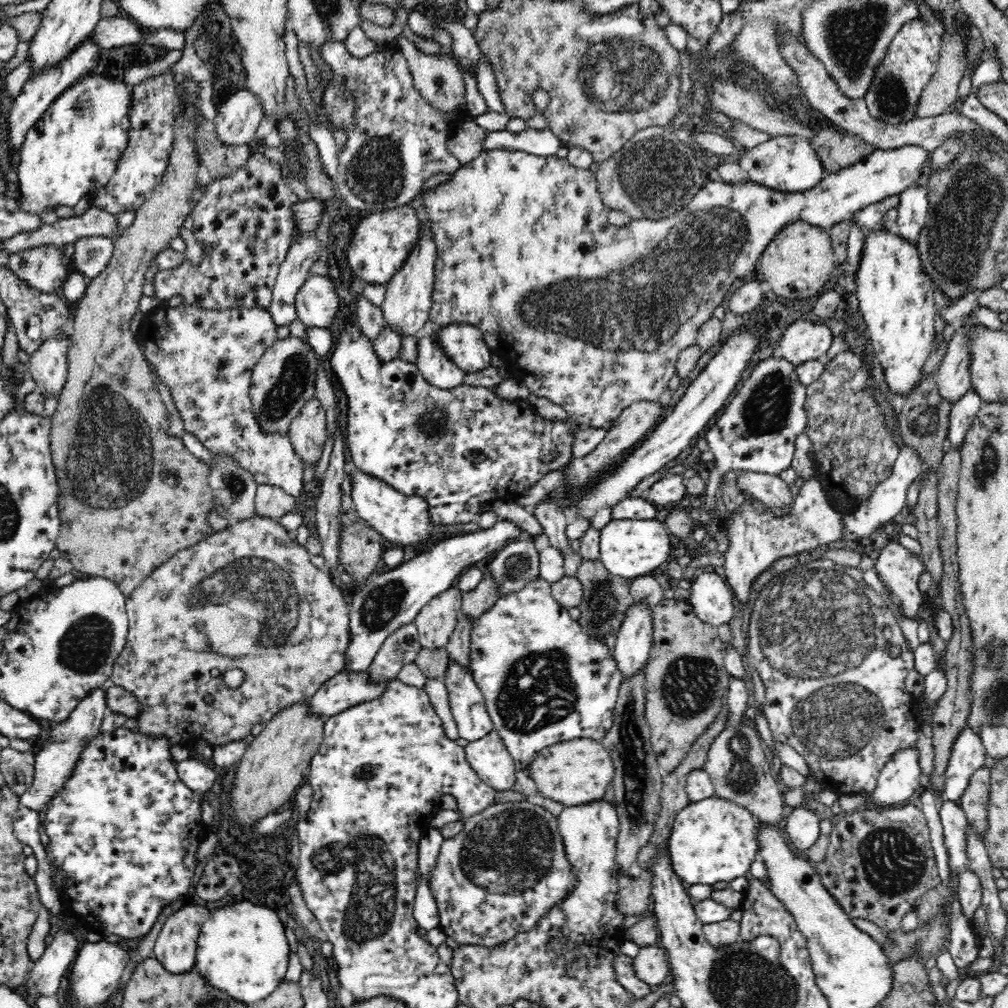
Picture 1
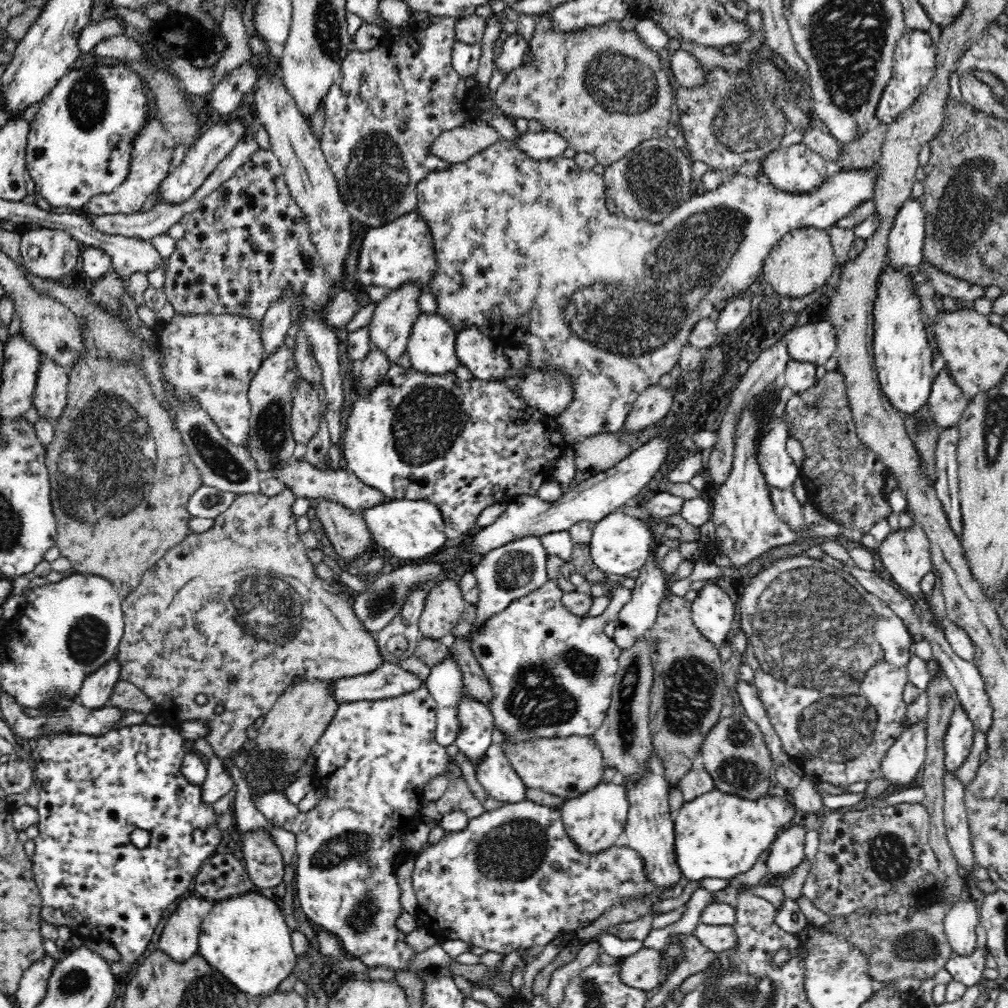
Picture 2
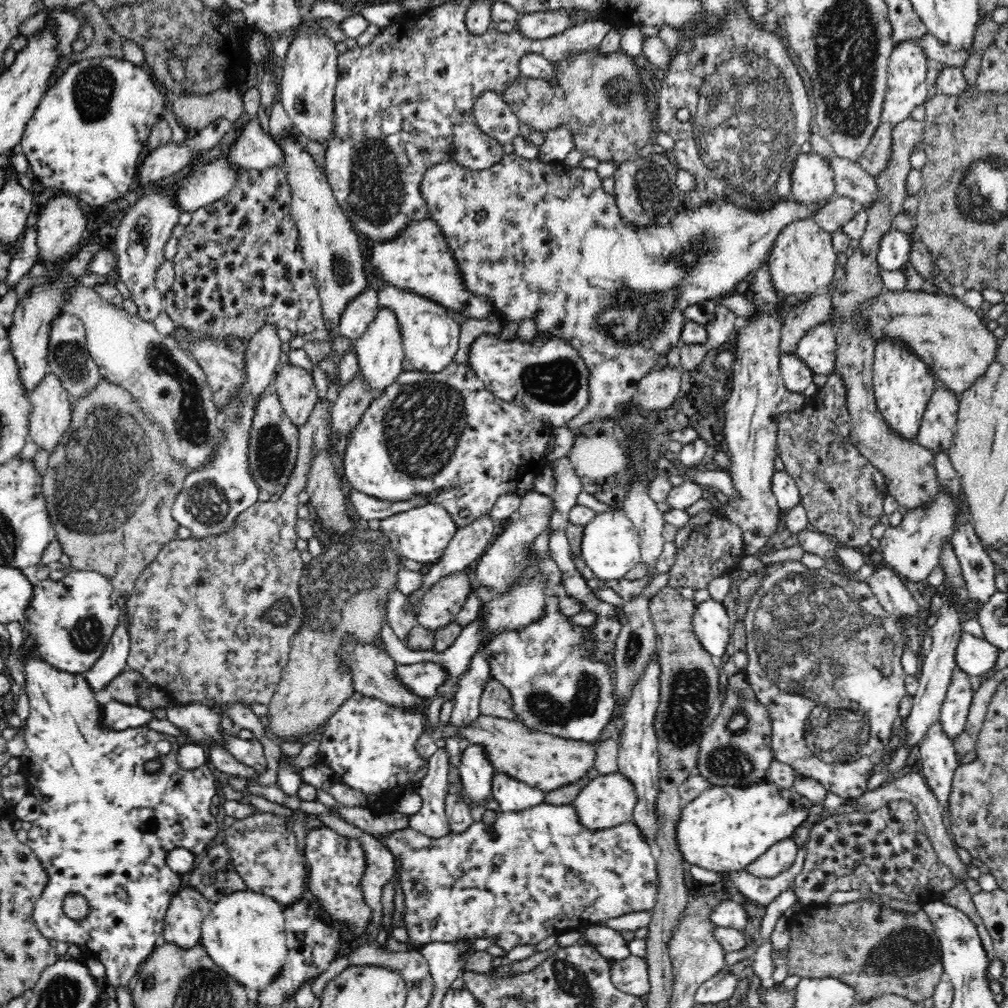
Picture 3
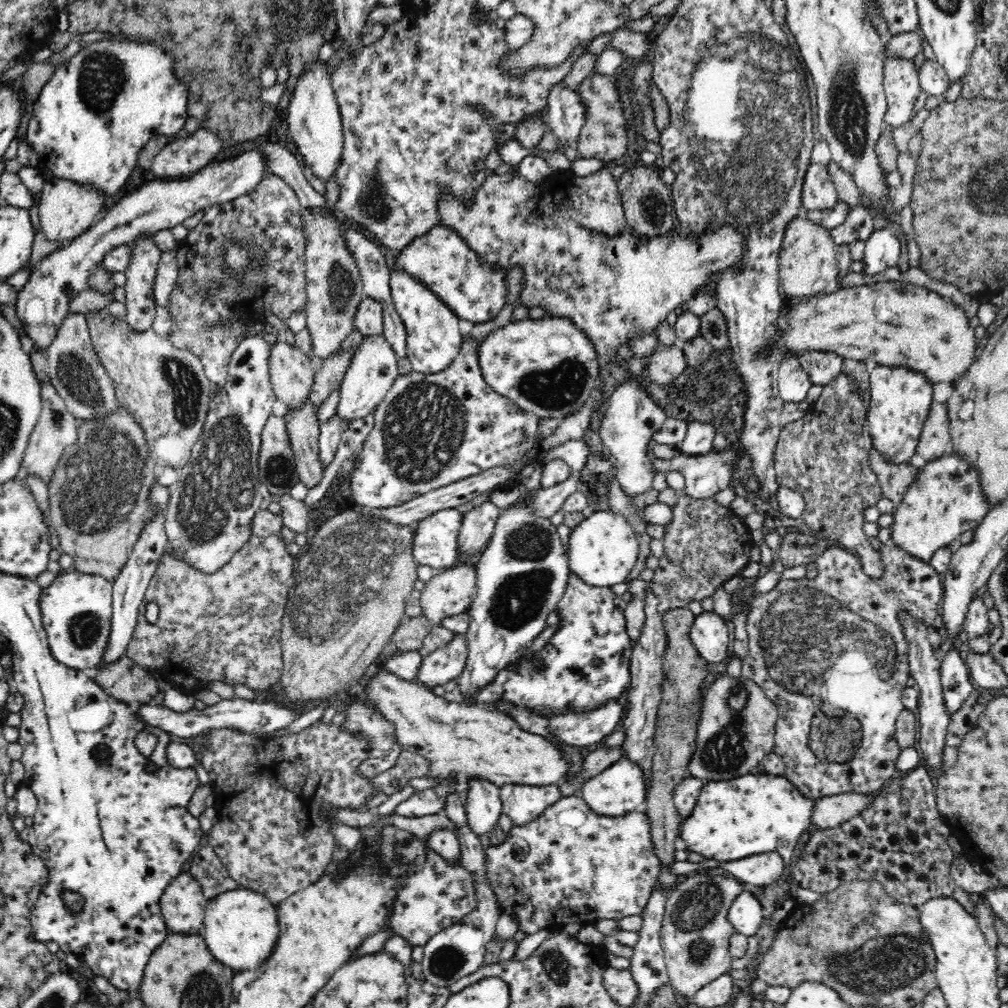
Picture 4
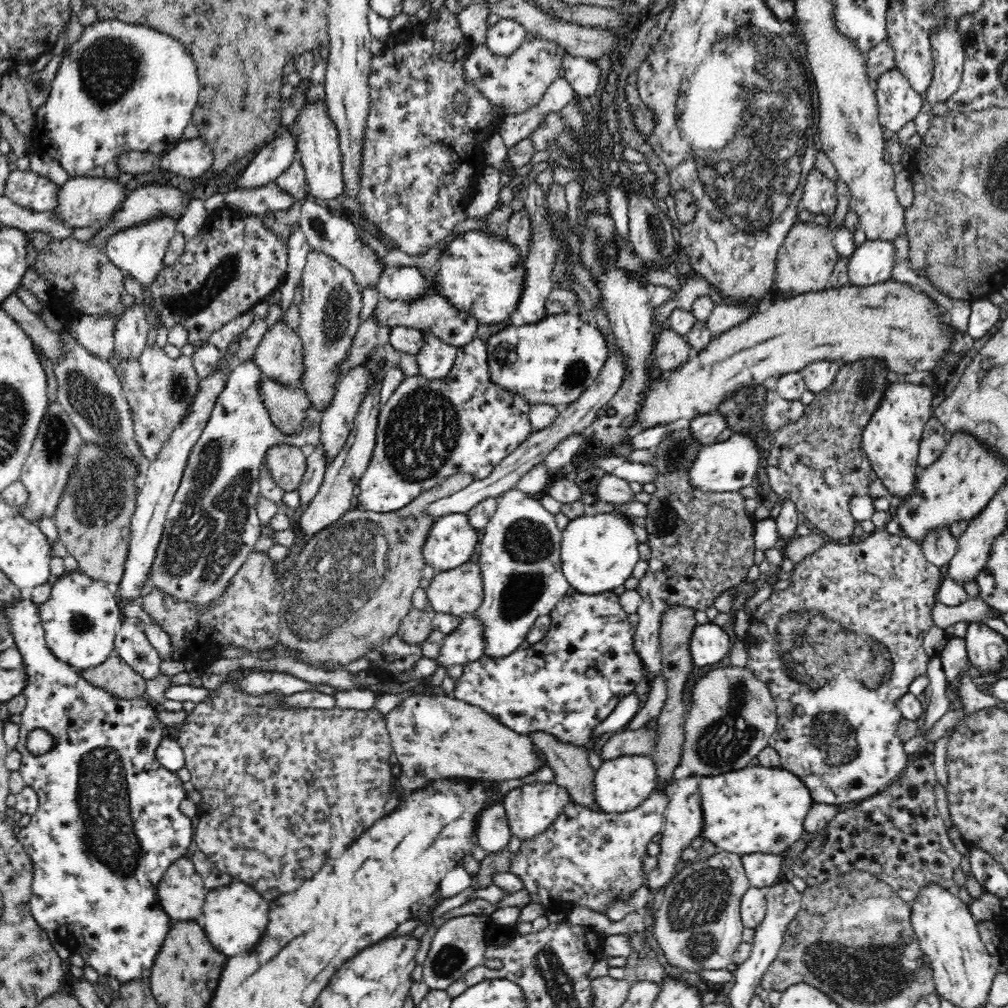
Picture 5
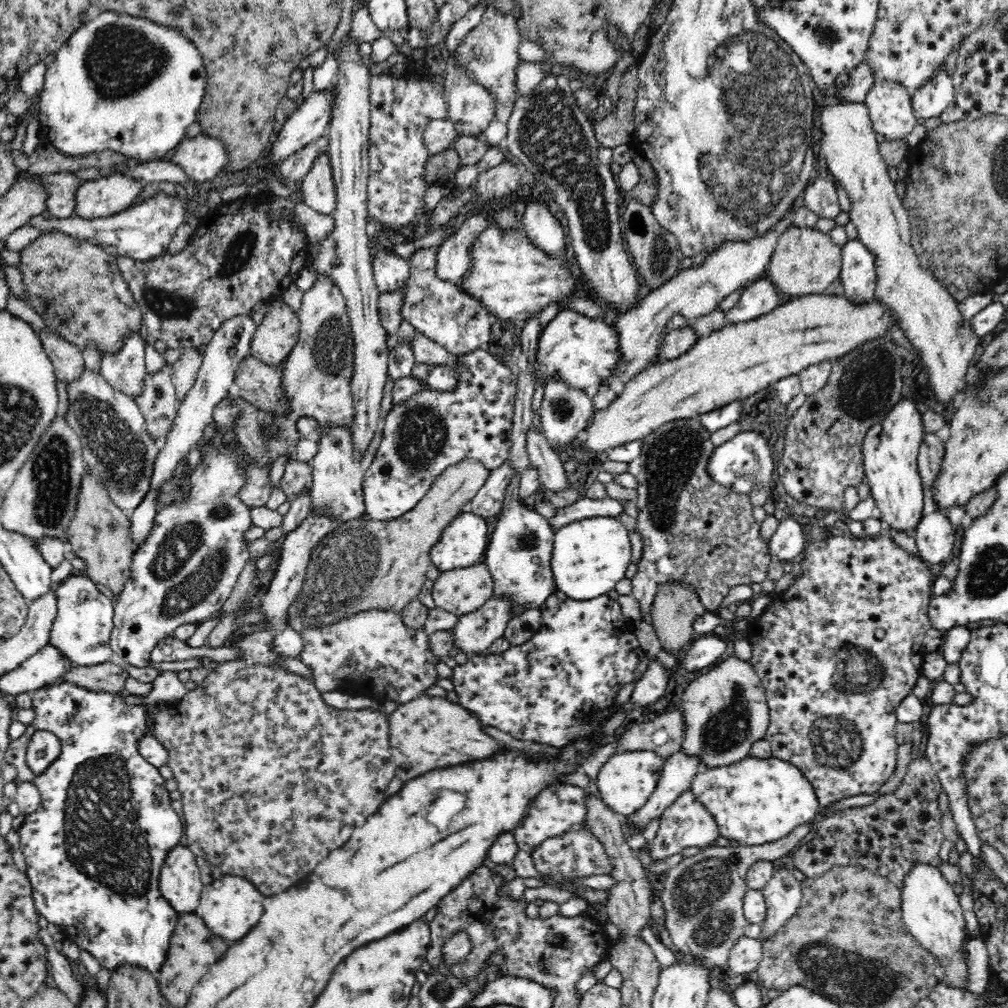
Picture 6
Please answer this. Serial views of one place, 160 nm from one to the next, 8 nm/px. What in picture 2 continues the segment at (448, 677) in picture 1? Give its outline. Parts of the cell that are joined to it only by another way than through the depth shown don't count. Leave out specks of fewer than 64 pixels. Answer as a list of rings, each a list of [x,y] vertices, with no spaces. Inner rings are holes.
[[[466,694],[461,698],[458,717],[464,730],[456,737],[454,744],[476,770],[485,759],[488,747],[495,741],[492,712],[484,703],[472,700]]]

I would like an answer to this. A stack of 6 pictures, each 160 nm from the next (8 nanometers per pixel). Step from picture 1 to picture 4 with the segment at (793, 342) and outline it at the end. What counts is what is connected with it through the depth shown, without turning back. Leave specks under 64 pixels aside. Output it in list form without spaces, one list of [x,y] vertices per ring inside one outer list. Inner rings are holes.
[[[806,351],[799,356],[800,364],[812,382],[812,385],[818,385],[825,388],[831,381],[834,382],[843,358],[834,352]]]

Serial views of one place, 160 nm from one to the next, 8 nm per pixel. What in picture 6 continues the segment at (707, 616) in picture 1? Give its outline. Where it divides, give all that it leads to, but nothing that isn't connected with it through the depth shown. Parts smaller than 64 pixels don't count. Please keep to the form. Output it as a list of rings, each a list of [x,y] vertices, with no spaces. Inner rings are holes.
[[[701,635],[696,636],[692,642],[690,650],[682,662],[682,667],[687,672],[696,672],[706,668],[706,666],[716,666],[716,662],[726,654],[728,644],[716,636]]]

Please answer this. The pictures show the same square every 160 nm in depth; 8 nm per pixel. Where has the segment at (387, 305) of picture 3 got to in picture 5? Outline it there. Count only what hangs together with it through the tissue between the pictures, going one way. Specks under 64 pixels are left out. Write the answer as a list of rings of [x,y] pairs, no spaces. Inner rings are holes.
[[[384,265],[376,286],[393,302],[408,302],[426,294],[426,279],[418,267]],[[424,334],[422,350],[417,354],[420,374],[428,380],[444,380],[456,358],[456,347]]]

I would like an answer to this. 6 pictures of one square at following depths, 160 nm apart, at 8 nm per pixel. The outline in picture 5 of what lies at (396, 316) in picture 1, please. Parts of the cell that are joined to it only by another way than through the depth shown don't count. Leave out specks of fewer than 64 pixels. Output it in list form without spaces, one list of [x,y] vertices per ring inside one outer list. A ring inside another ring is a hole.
[[[358,365],[345,373],[336,387],[332,404],[320,416],[320,447],[324,449],[324,463],[328,466],[344,448],[352,430],[355,413],[362,402],[366,388],[371,384],[371,374],[364,365]]]

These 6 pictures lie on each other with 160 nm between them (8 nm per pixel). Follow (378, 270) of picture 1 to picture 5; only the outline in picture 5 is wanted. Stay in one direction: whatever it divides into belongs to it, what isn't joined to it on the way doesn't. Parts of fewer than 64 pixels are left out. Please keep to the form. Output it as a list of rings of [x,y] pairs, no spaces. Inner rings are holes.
[[[470,230],[450,242],[448,250],[440,258],[440,270],[435,273],[435,282],[439,292],[456,308],[473,314],[480,323],[496,324],[510,319],[512,312],[517,310],[525,287],[525,276],[525,260],[522,260],[518,248],[508,238],[492,237],[482,231]]]

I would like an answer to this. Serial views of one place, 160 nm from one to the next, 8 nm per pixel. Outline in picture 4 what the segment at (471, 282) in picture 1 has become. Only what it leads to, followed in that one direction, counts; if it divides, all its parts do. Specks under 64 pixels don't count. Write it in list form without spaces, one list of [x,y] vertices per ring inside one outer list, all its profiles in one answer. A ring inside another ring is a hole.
[[[601,169],[586,178],[577,178],[572,175],[570,172],[561,175],[556,175],[552,173],[552,176],[548,176],[546,182],[542,184],[533,184],[532,182],[527,182],[521,175],[510,176],[509,174],[504,174],[504,176],[490,176],[486,178],[486,182],[479,186],[479,189],[475,192],[473,207],[468,209],[468,205],[465,206],[460,199],[456,197],[448,197],[443,201],[439,202],[439,217],[441,218],[441,224],[445,227],[452,228],[456,230],[456,233],[470,245],[470,249],[474,251],[477,256],[485,262],[485,264],[499,264],[501,268],[508,271],[510,266],[520,266],[524,268],[525,272],[525,288],[522,290],[519,300],[515,303],[515,306],[518,303],[525,304],[529,308],[533,307],[542,307],[550,312],[548,316],[565,316],[569,318],[578,328],[581,328],[583,332],[586,333],[586,336],[594,344],[599,358],[604,364],[611,363],[611,366],[617,367],[619,365],[619,357],[616,355],[616,348],[618,344],[626,344],[630,338],[634,338],[638,332],[646,332],[646,330],[656,330],[658,324],[662,320],[666,320],[666,316],[672,312],[672,310],[680,310],[680,304],[682,302],[687,302],[694,296],[696,290],[710,289],[712,282],[712,274],[716,274],[718,270],[724,270],[736,264],[740,258],[742,258],[742,253],[744,253],[743,239],[741,235],[737,232],[734,227],[730,225],[722,225],[721,227],[712,227],[710,232],[706,232],[700,240],[693,240],[693,238],[686,238],[682,240],[678,234],[676,236],[666,236],[666,238],[652,238],[652,240],[642,239],[638,235],[626,234],[624,233],[623,226],[623,217],[622,214],[622,202],[620,196],[617,180],[614,179],[612,175],[612,170],[610,169]]]

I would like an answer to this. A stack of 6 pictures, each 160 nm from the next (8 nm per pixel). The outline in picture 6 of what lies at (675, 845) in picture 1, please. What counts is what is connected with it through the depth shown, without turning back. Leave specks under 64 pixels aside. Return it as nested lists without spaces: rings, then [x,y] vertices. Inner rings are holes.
[[[746,756],[726,766],[702,767],[690,791],[714,817],[720,834],[740,845],[764,845],[784,838],[797,826],[814,821],[822,807],[811,782],[791,762],[770,756]]]

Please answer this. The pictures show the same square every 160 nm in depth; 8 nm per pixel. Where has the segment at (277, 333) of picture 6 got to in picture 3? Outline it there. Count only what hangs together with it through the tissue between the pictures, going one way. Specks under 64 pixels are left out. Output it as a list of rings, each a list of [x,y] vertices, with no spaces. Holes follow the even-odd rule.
[[[291,362],[283,363],[281,370],[276,372],[272,389],[285,413],[298,427],[308,420],[319,398],[311,372]]]

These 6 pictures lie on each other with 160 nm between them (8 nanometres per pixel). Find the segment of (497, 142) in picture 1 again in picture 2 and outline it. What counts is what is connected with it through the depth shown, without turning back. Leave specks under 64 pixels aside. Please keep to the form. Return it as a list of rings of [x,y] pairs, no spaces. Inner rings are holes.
[[[544,131],[538,134],[523,134],[523,138],[514,143],[520,151],[524,151],[535,160],[560,157],[568,148],[568,142],[560,134]]]

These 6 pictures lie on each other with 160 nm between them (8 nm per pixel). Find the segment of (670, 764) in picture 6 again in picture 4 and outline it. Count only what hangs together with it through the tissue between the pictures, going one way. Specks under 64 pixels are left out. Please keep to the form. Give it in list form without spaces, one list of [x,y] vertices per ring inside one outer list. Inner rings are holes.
[[[579,793],[570,796],[562,797],[558,802],[546,808],[546,810],[530,822],[529,825],[516,826],[511,829],[505,842],[499,846],[490,845],[485,850],[486,852],[486,870],[487,879],[491,887],[495,890],[499,908],[501,913],[515,914],[520,921],[520,928],[526,934],[534,934],[542,928],[550,928],[552,930],[560,930],[564,924],[570,922],[578,922],[580,925],[593,924],[599,918],[608,918],[608,920],[619,921],[625,916],[641,915],[648,896],[654,888],[654,883],[658,881],[661,875],[661,861],[656,857],[654,850],[654,843],[652,842],[651,822],[649,816],[644,809],[632,810],[632,812],[624,814],[624,816],[604,816],[603,814],[596,814],[587,804],[586,801],[579,795]]]

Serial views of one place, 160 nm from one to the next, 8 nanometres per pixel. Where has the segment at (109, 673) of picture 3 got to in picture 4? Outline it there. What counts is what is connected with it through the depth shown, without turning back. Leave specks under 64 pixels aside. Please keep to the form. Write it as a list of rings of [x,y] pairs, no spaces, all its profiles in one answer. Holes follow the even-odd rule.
[[[160,471],[156,472],[156,478],[154,478],[154,482],[152,482],[152,486],[150,486],[150,492],[148,492],[148,501],[150,501],[152,516],[150,516],[150,520],[146,520],[146,524],[142,526],[142,530],[140,530],[140,534],[138,534],[138,540],[134,542],[134,548],[132,548],[132,552],[130,552],[126,564],[122,567],[122,570],[120,570],[120,574],[118,574],[118,577],[112,582],[113,614],[111,618],[111,631],[109,634],[108,648],[103,658],[104,662],[100,663],[99,666],[117,662],[121,658],[122,654],[126,652],[127,647],[132,641],[135,627],[137,626],[140,606],[142,606],[142,601],[145,600],[145,595],[149,588],[149,584],[150,582],[152,582],[152,578],[157,571],[159,558],[164,554],[164,552],[166,552],[167,536],[165,533],[165,512],[167,502],[170,498],[170,489],[172,488],[172,486],[161,485],[160,483],[158,483],[159,472]]]

